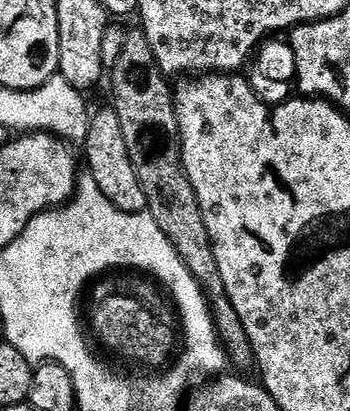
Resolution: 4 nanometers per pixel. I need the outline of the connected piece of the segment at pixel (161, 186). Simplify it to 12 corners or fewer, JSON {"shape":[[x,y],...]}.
{"shape":[[142,28],[111,77],[129,159],[211,302],[230,364],[252,368],[197,191],[173,85]]}

